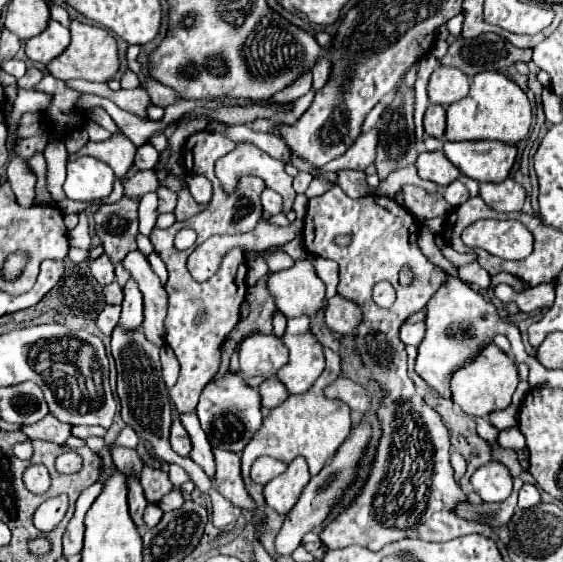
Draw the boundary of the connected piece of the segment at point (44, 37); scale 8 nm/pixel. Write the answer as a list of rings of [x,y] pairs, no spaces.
[[[50,20],[46,30],[26,42],[26,56],[34,62],[48,64],[70,44],[70,30],[56,20]]]

